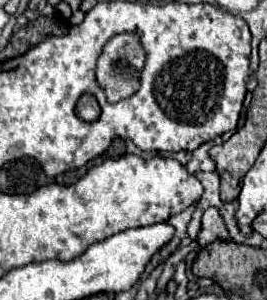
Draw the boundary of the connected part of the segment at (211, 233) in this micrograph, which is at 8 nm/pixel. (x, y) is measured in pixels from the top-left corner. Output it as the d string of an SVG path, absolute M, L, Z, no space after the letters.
M209 207L203 213L203 225L201 225L201 231L199 231L199 237L197 237L199 247L205 247L215 239L227 239L227 237L229 235L227 235L227 229L225 229L225 223L223 223L219 209Z

